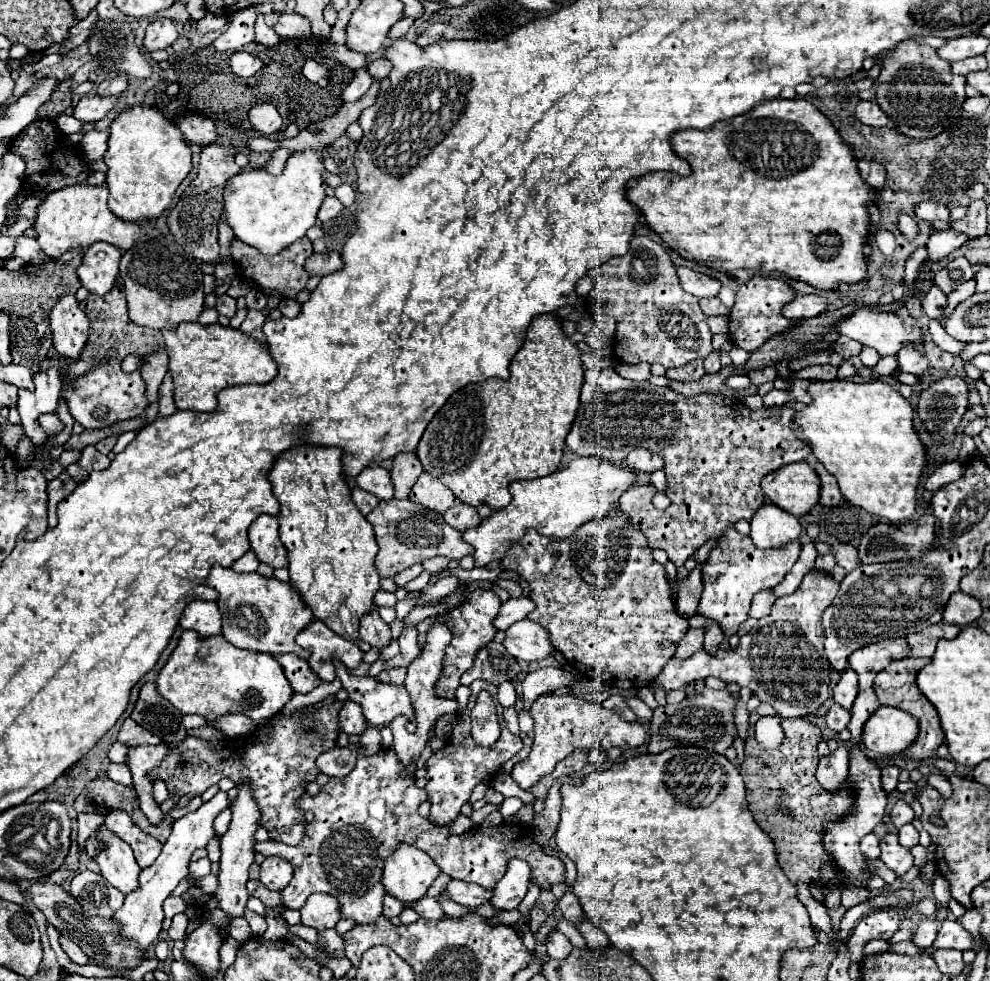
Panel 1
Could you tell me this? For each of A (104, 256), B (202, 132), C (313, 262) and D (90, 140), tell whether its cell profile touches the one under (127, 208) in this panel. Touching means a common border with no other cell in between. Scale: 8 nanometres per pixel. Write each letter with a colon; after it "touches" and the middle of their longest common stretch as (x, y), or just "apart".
A: apart
B: touches (182, 135)
C: apart
D: touches (107, 145)

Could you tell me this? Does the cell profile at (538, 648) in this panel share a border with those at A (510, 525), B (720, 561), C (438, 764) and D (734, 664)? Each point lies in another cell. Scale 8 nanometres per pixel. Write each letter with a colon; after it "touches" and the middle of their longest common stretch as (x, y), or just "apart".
A: apart
B: apart
C: apart
D: apart

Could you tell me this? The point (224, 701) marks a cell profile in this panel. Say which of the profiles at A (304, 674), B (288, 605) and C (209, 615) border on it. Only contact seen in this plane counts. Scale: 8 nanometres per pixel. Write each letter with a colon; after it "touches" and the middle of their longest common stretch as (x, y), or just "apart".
A: touches (284, 673)
B: touches (244, 648)
C: touches (200, 634)

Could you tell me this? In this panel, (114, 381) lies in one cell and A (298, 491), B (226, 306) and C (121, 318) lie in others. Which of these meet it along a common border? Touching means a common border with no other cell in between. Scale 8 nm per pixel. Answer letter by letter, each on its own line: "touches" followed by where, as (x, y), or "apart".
A: apart
B: apart
C: touches (92, 368)

